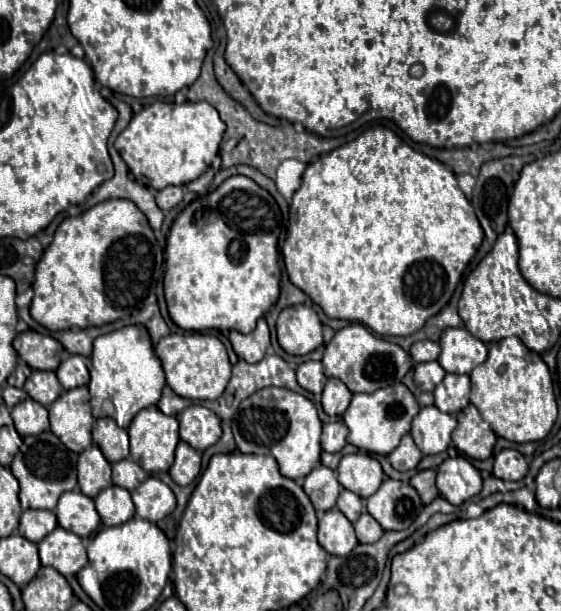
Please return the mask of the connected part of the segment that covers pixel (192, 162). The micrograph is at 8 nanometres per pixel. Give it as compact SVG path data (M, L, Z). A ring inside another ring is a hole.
M153 102L135 114L129 126L117 136L115 148L145 186L163 190L165 186L183 186L199 178L219 152L219 144L225 132L217 110L209 102Z

